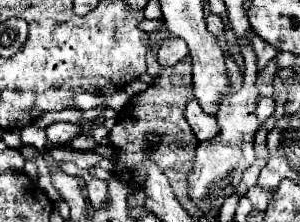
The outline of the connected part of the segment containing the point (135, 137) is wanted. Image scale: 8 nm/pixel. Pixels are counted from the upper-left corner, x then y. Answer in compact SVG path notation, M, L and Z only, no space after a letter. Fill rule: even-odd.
M190 57L179 61L173 67L162 67L153 89L147 89L145 93L137 93L129 99L129 103L119 111L119 115L127 115L127 125L123 123L123 117L117 121L117 125L109 131L109 143L119 149L143 149L143 133L157 131L163 135L163 143L167 145L181 145L181 147L195 147L197 139L189 127L189 123L183 117L183 107L193 99L193 84L191 81L192 64ZM175 75L175 83L173 83ZM167 79L167 81L165 81ZM173 87L173 89L171 89Z

